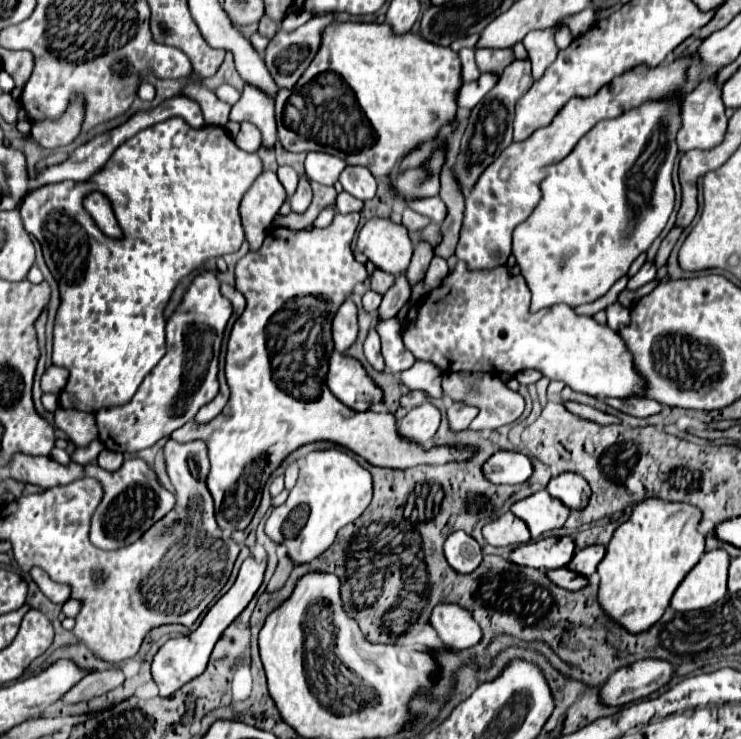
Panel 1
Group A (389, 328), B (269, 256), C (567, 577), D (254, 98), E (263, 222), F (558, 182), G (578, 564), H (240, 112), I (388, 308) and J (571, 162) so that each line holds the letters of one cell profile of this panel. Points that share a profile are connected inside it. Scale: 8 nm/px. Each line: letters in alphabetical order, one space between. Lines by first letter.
A
B
C
D H
E
F J
G
I

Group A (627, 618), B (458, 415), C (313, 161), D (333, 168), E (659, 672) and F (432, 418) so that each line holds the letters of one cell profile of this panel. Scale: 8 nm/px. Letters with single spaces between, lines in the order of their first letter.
A
B
C D
E
F

